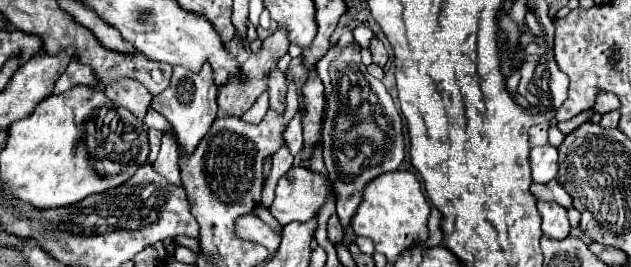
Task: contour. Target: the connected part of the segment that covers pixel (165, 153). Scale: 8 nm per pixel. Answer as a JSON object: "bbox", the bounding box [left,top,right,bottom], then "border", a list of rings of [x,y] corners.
{"bbox":[153,131,181,185],"border":[[[171,131],[163,133],[159,157],[153,163],[153,169],[163,173],[163,177],[167,177],[167,181],[171,181],[173,185],[181,183],[181,177],[179,177],[179,147],[177,147]]]}

